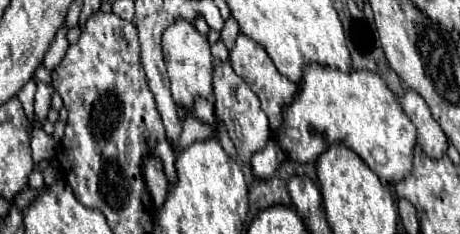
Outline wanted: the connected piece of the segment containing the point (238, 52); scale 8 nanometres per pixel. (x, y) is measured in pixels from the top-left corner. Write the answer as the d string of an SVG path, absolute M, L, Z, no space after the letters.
M239 35L239 37L237 37L237 43L235 43L235 47L231 49L231 53L229 53L229 63L231 63L233 71L235 71L241 79L245 79L245 83L257 93L257 97L259 97L259 101L261 101L261 109L263 109L265 115L269 117L271 129L277 131L277 129L281 127L281 109L283 109L285 103L289 103L289 101L293 99L293 95L295 95L295 91L297 91L297 85L295 85L293 81L285 79L285 77L275 69L273 61L271 61L269 55L265 53L265 49L263 49L259 43L255 43L253 39L245 37L245 35Z

